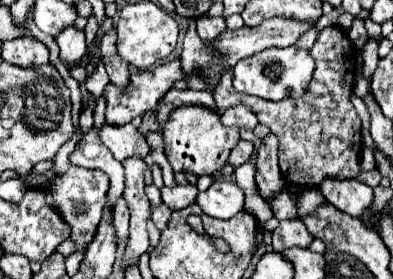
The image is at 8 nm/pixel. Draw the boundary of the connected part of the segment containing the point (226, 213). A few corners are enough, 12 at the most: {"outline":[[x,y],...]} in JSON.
{"outline":[[215,179],[197,203],[217,219],[243,211],[243,189]]}

